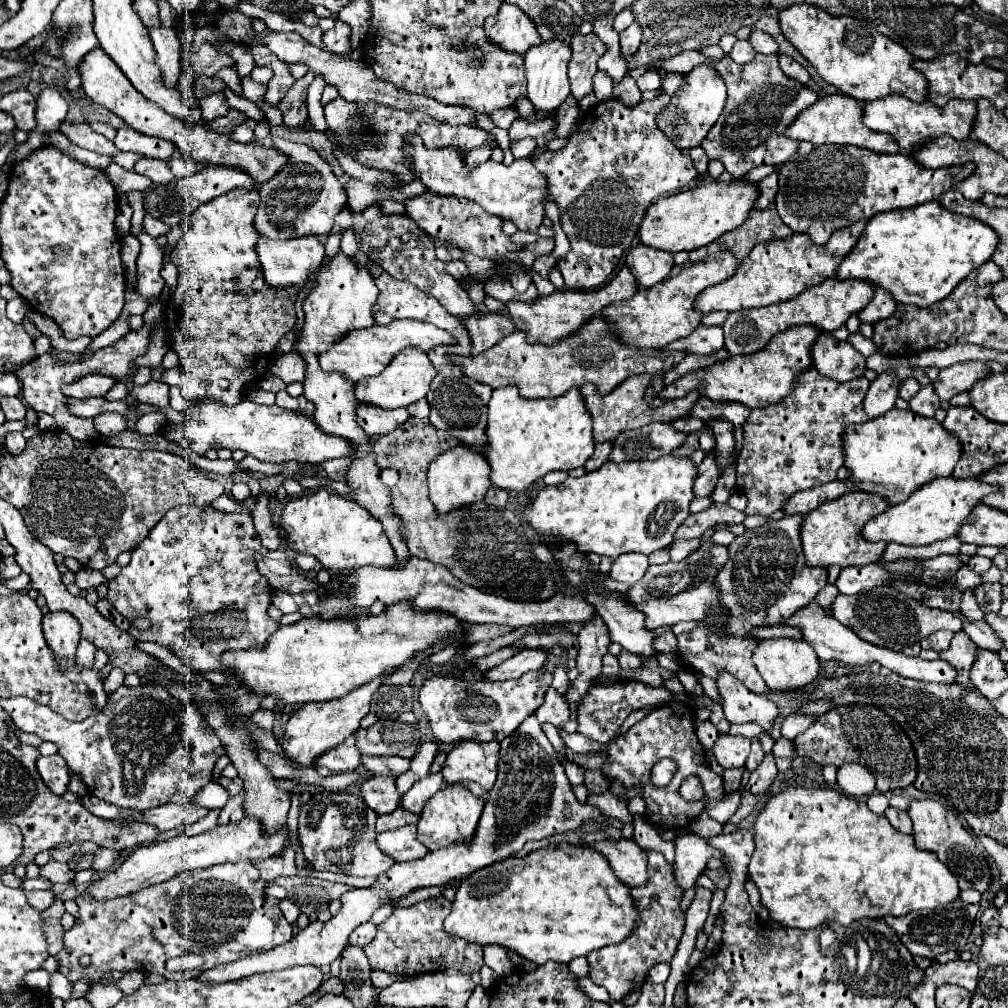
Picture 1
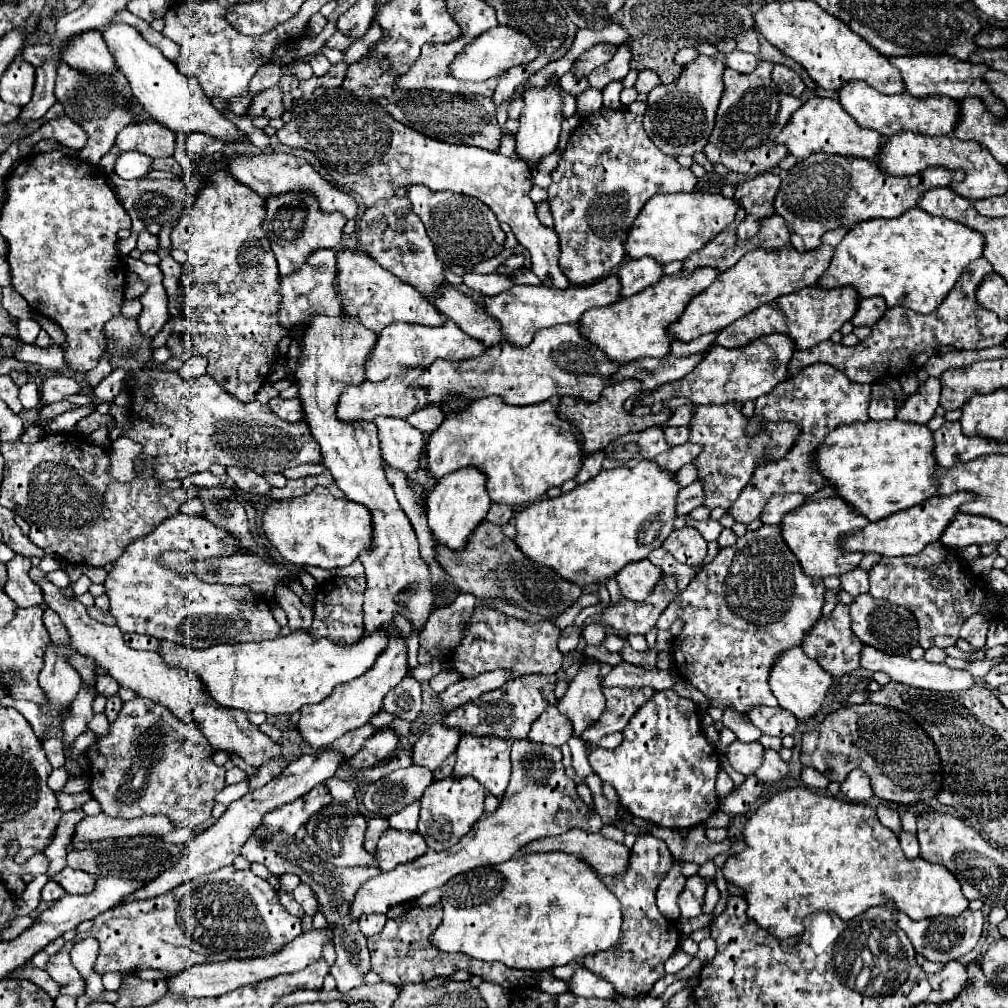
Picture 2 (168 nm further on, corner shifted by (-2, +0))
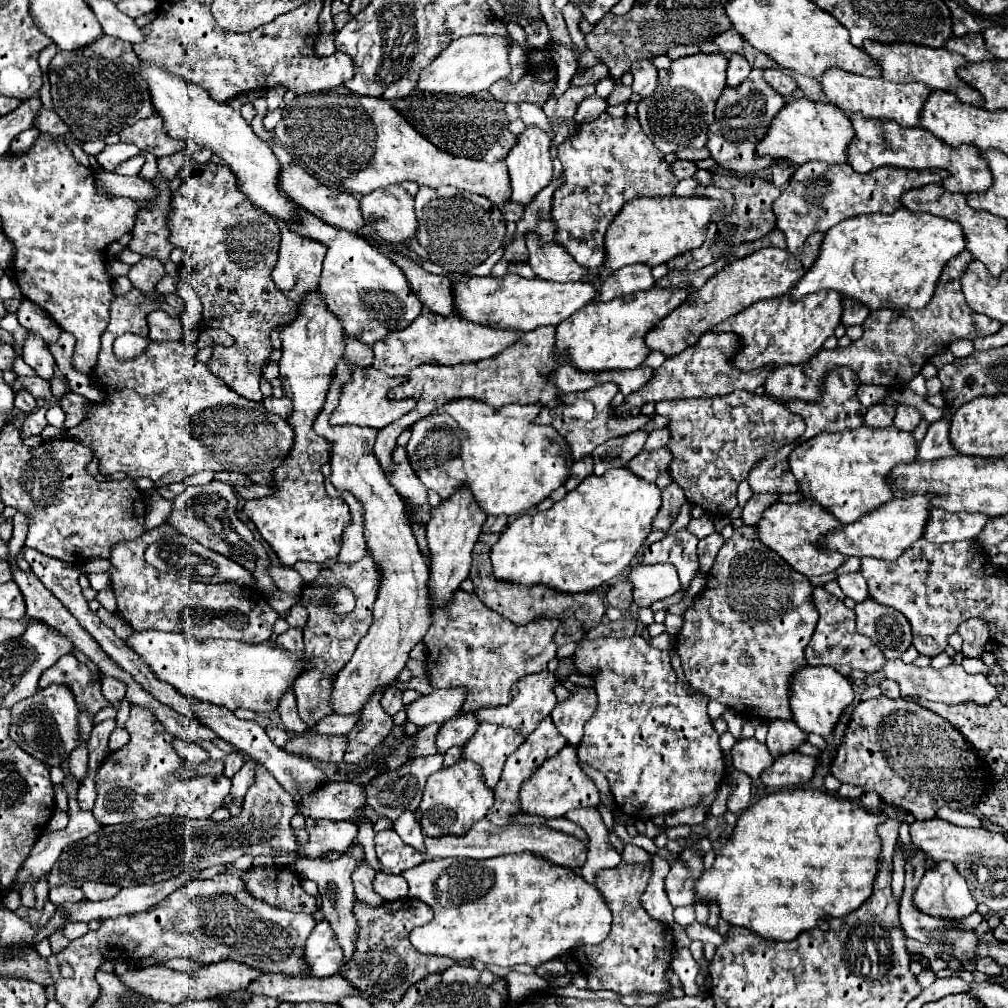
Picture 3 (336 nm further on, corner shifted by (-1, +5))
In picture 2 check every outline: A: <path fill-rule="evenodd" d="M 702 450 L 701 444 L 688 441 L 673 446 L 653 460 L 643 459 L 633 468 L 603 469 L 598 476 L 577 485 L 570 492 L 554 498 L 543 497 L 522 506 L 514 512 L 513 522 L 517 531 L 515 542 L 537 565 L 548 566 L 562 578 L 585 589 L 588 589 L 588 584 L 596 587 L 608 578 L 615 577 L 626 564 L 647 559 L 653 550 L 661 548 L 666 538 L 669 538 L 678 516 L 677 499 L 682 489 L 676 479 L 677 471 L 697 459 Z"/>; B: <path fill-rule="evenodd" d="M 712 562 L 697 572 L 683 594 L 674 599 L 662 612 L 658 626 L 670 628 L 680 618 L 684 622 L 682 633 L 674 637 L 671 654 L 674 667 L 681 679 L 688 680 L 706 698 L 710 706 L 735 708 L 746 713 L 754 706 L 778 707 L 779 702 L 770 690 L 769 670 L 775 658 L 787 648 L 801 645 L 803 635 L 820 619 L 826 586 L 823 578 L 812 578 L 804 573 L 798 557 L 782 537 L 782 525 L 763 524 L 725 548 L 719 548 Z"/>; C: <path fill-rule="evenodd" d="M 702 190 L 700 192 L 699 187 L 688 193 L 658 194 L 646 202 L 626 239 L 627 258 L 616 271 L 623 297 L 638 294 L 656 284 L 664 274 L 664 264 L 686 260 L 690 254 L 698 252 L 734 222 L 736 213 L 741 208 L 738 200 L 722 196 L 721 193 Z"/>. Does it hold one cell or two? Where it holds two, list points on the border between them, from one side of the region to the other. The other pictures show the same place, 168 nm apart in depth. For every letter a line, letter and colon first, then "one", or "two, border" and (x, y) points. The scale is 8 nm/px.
A: two, border (654, 459), (659, 465), (676, 472)
B: one
C: two, border (627, 258), (649, 255), (662, 265)

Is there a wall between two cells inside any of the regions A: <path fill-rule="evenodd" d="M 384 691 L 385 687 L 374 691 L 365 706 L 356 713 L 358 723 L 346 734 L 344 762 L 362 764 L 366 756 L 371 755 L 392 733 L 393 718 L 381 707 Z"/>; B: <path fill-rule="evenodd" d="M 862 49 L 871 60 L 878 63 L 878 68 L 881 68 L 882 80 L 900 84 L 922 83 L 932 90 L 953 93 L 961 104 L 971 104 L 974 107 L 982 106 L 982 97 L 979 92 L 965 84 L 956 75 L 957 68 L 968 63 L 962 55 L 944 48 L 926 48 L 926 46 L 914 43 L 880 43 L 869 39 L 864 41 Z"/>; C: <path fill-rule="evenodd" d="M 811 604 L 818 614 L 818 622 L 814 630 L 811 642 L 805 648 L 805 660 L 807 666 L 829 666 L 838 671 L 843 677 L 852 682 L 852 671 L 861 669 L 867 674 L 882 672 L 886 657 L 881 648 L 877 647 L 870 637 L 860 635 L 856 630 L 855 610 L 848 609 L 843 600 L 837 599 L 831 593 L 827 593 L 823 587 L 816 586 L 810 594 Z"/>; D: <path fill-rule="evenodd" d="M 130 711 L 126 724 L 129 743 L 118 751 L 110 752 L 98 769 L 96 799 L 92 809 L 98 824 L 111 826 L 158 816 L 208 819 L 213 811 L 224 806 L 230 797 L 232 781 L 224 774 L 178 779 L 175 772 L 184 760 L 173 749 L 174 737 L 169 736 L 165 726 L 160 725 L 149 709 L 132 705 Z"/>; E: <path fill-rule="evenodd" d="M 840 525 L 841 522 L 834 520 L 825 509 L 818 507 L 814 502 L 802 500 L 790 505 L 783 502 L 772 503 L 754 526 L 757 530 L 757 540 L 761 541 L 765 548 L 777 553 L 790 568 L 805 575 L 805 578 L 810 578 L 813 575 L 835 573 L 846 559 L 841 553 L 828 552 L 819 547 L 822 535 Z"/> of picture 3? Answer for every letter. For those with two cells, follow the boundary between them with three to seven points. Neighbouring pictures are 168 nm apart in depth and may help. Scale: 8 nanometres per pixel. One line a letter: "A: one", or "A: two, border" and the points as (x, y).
A: one
B: one
C: one
D: one
E: one

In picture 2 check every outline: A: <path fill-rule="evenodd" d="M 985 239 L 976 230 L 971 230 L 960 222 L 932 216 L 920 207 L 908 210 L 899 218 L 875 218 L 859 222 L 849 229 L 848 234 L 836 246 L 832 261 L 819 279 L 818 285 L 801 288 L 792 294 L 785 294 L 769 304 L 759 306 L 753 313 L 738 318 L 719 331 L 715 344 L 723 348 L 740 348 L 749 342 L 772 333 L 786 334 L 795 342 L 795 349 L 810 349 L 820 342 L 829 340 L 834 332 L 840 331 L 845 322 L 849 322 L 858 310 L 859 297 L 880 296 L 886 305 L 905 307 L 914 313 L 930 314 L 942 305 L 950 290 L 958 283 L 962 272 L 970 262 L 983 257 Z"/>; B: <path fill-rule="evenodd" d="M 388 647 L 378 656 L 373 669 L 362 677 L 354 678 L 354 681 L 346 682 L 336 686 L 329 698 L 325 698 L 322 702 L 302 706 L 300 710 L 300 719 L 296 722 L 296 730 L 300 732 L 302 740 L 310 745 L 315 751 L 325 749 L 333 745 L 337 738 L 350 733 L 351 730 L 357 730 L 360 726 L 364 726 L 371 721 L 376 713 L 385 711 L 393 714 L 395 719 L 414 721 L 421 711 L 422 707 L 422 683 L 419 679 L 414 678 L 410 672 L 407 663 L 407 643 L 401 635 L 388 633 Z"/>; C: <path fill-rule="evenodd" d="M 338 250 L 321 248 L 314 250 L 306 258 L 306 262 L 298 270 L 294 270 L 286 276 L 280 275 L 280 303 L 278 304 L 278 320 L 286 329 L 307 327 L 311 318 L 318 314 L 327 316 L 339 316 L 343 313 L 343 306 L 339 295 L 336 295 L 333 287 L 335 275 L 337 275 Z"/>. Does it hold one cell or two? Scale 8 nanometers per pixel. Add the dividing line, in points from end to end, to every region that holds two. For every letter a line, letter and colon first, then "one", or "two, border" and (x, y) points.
A: two, border (818, 286), (831, 288), (850, 285), (859, 296)
B: two, border (409, 672), (384, 696), (382, 699), (382, 710)
C: one

